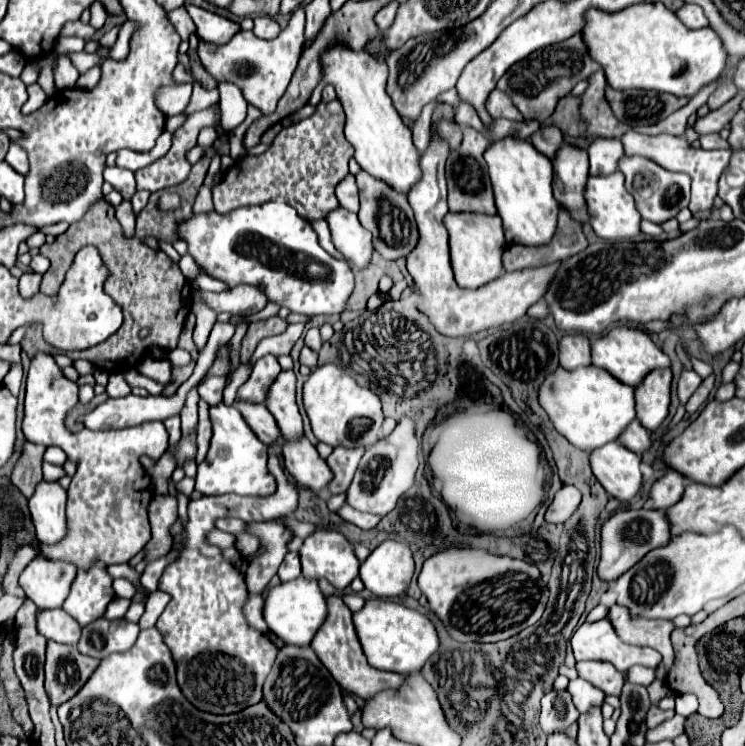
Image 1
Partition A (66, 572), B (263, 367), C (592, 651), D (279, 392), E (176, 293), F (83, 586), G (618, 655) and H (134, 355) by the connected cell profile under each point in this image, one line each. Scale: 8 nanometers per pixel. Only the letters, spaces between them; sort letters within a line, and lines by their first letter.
A
B
C G
D
E H
F

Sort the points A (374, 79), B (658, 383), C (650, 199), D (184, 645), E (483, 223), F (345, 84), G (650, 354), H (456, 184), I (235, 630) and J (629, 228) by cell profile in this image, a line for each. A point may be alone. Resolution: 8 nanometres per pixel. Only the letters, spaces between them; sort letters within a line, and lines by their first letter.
A F
B
C
D I
E
G
H
J

